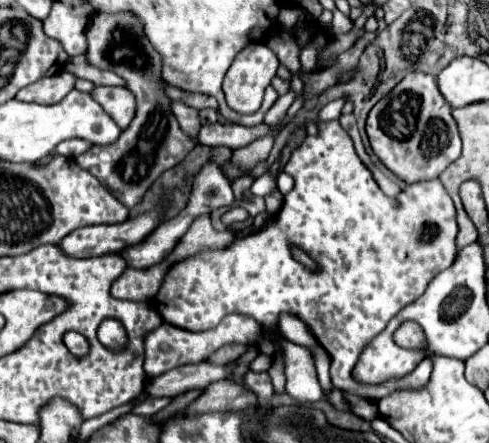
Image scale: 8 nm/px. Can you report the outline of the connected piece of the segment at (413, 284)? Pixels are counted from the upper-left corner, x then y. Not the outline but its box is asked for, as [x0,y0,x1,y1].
[152,120,456,402]

